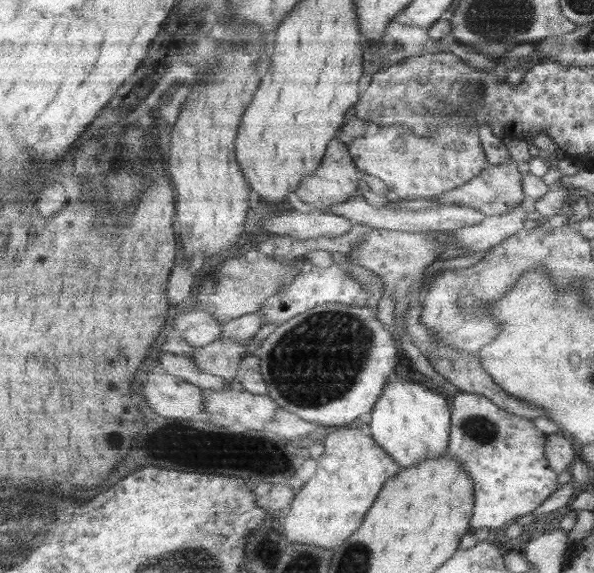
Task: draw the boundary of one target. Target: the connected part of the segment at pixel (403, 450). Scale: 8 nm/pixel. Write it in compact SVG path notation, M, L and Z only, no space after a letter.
M393 374L390 377L389 382L383 387L381 396L377 399L377 402L373 405L372 410L372 419L370 428L371 435L373 440L400 466L400 467L409 467L414 464L419 464L422 460L427 460L428 458L437 458L442 454L446 453L448 447L448 440L450 434L450 397L443 391L437 391L435 389L431 389L427 387L427 384L424 384L416 374L414 374L415 380L411 379L407 381L407 379L401 378L400 375Z

